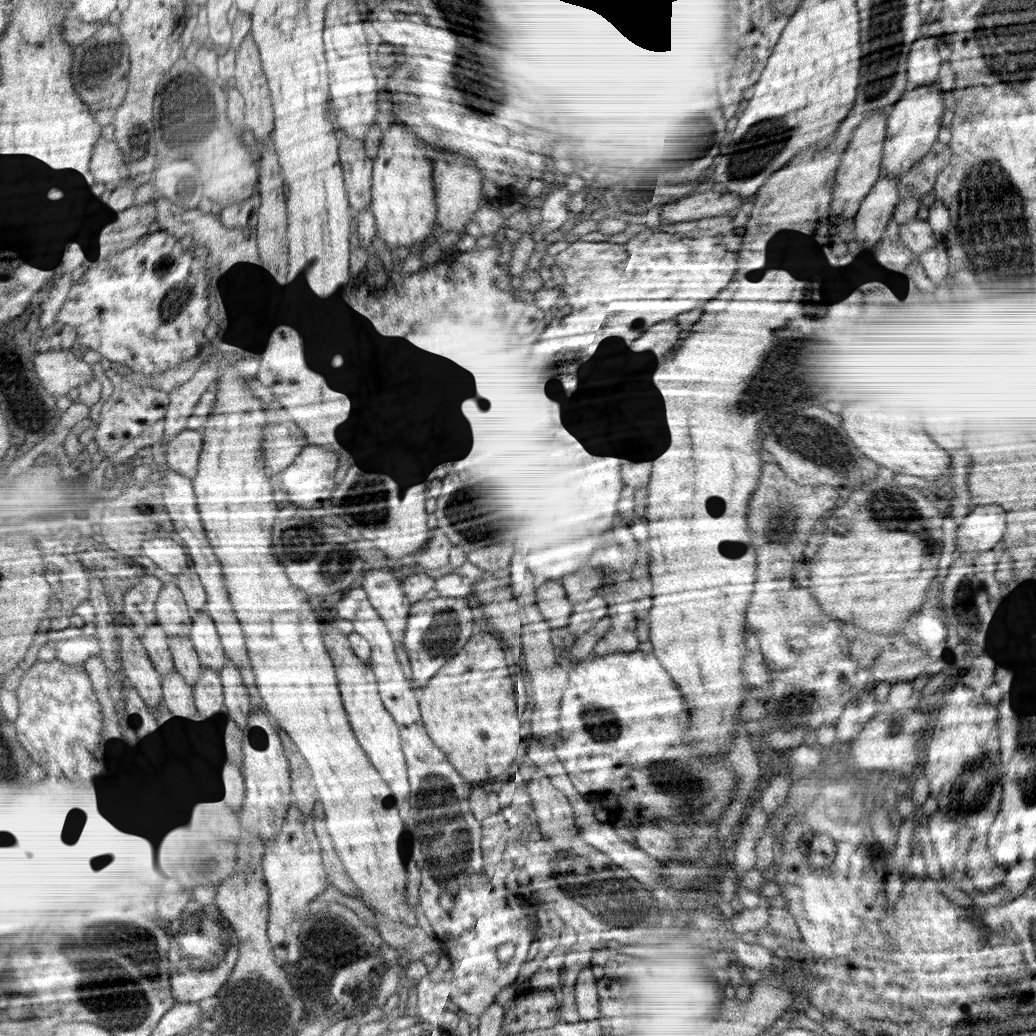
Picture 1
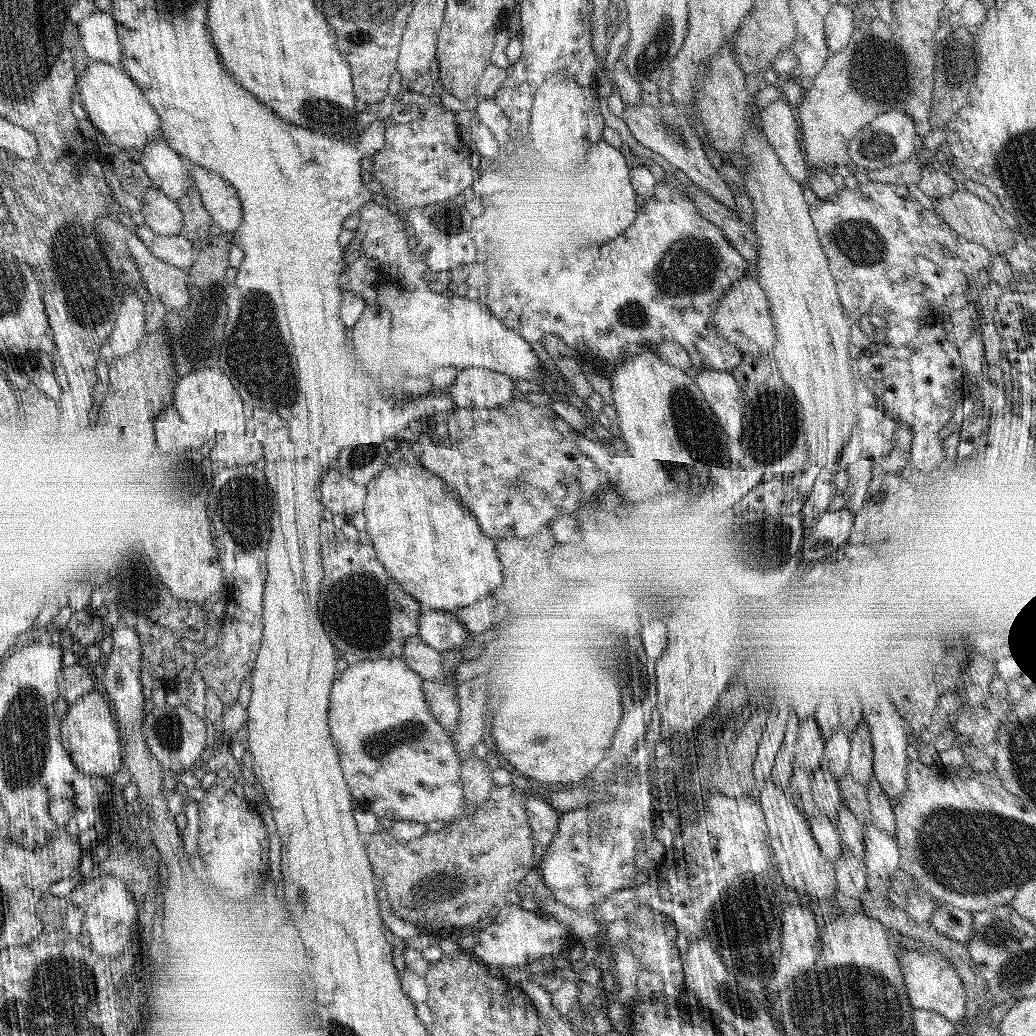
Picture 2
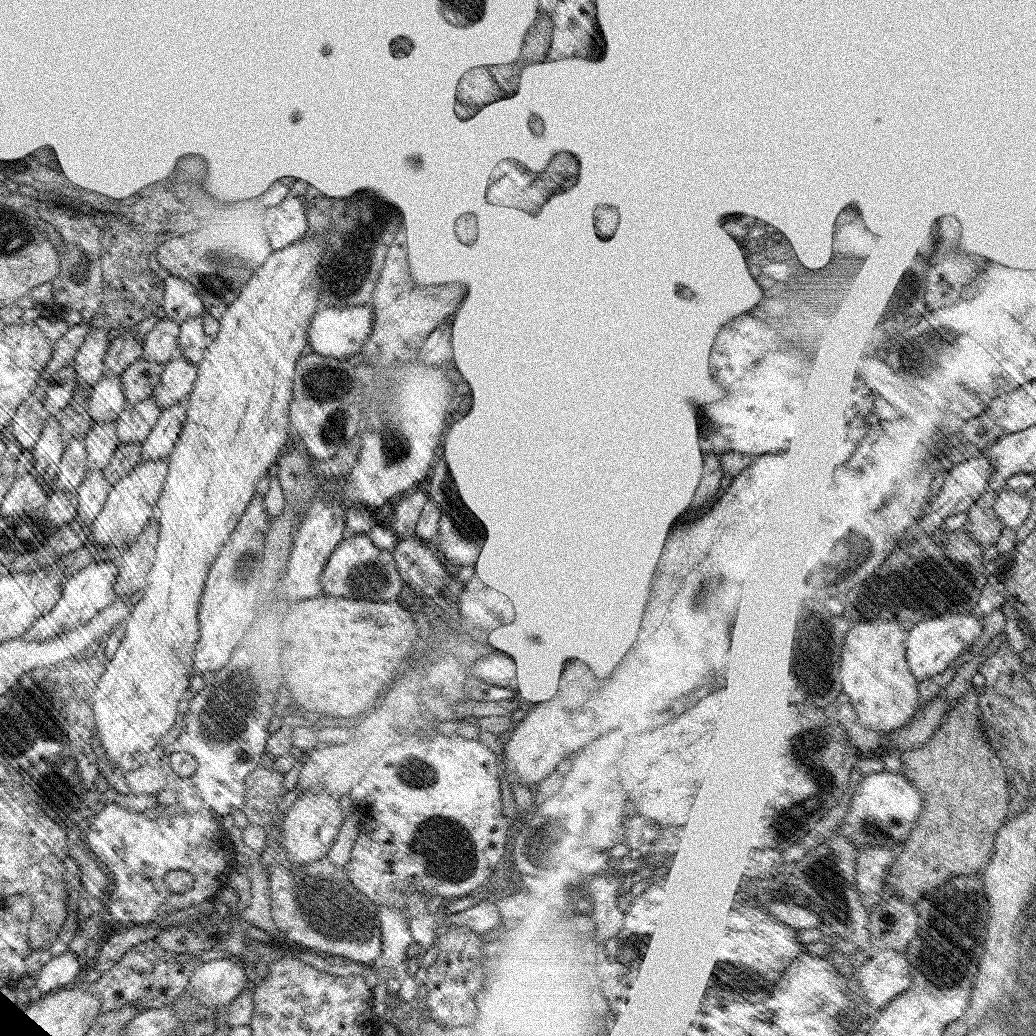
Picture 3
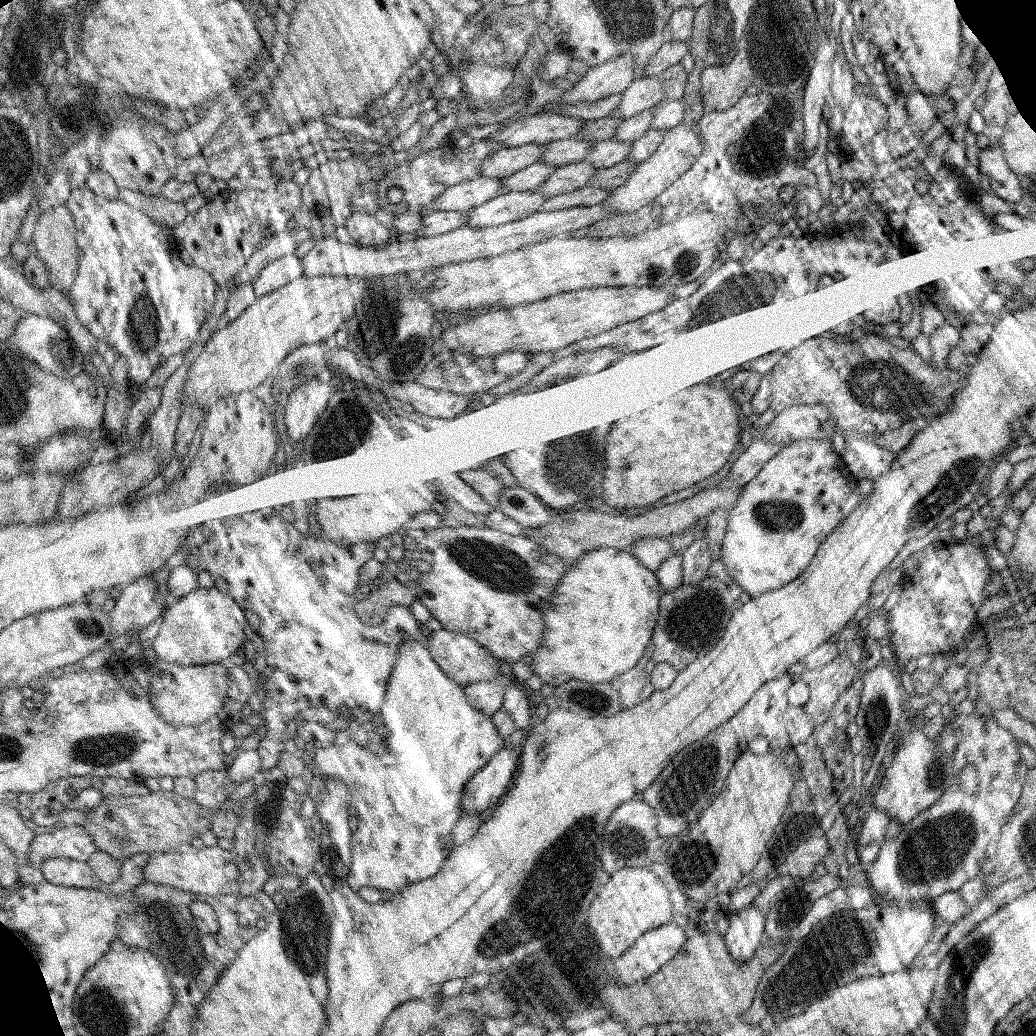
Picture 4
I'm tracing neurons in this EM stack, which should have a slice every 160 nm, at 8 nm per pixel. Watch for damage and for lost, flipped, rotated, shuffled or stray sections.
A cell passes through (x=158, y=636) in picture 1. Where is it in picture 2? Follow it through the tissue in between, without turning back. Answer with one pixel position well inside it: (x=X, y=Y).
(x=849, y=705)

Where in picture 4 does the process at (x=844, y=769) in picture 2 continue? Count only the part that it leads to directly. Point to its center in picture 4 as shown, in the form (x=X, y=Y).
(x=566, y=152)

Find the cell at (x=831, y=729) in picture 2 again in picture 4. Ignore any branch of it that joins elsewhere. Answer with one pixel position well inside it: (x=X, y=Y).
(x=531, y=177)

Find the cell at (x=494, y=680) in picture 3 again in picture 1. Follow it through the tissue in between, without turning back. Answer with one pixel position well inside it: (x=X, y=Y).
(x=585, y=583)

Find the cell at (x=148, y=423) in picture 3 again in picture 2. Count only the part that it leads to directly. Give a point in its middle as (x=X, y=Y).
(x=809, y=742)

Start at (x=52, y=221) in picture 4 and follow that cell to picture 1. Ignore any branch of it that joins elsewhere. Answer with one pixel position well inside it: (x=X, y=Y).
(x=126, y=229)

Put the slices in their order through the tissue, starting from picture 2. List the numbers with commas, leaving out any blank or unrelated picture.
2, 4, 1, 3

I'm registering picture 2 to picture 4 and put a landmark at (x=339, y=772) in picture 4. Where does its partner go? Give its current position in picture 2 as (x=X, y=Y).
(x=451, y=236)

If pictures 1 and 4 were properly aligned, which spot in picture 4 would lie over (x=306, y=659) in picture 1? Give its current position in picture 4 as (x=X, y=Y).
(x=509, y=296)

